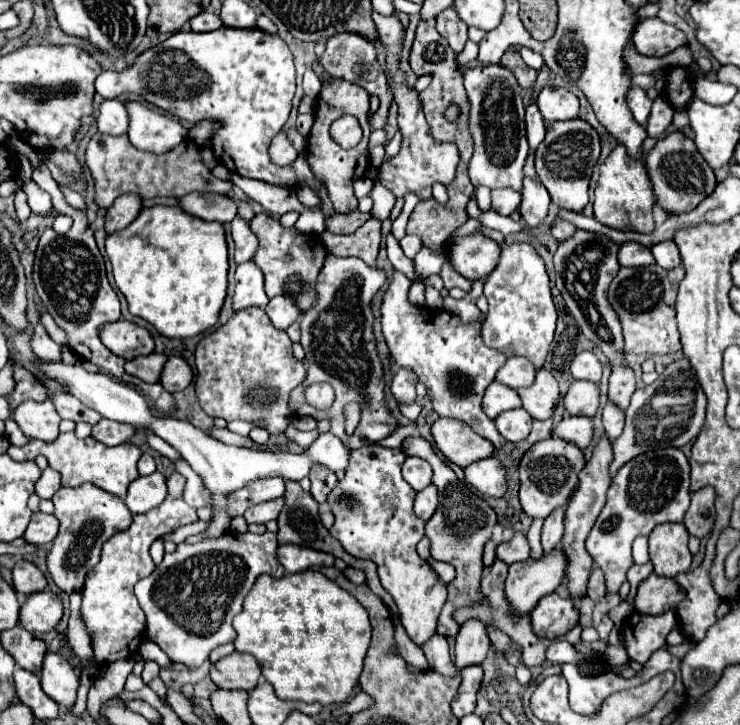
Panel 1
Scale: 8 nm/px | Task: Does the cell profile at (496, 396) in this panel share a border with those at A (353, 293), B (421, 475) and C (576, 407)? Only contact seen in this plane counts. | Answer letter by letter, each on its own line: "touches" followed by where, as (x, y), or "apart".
A: apart
B: apart
C: apart

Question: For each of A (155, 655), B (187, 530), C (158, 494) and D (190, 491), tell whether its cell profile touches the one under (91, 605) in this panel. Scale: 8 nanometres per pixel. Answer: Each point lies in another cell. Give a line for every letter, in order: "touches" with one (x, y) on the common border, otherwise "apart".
A: touches (140, 645)
B: touches (178, 527)
C: touches (159, 504)
D: touches (182, 491)

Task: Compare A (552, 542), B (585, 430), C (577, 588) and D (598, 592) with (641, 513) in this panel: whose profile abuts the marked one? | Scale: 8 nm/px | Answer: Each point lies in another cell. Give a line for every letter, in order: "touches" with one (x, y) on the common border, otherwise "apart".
A: apart
B: apart
C: touches (595, 522)
D: touches (604, 576)

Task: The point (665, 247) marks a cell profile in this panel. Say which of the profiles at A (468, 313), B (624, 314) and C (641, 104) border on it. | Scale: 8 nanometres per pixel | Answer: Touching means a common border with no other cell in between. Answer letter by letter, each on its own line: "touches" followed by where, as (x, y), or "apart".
A: apart
B: touches (667, 268)
C: apart

